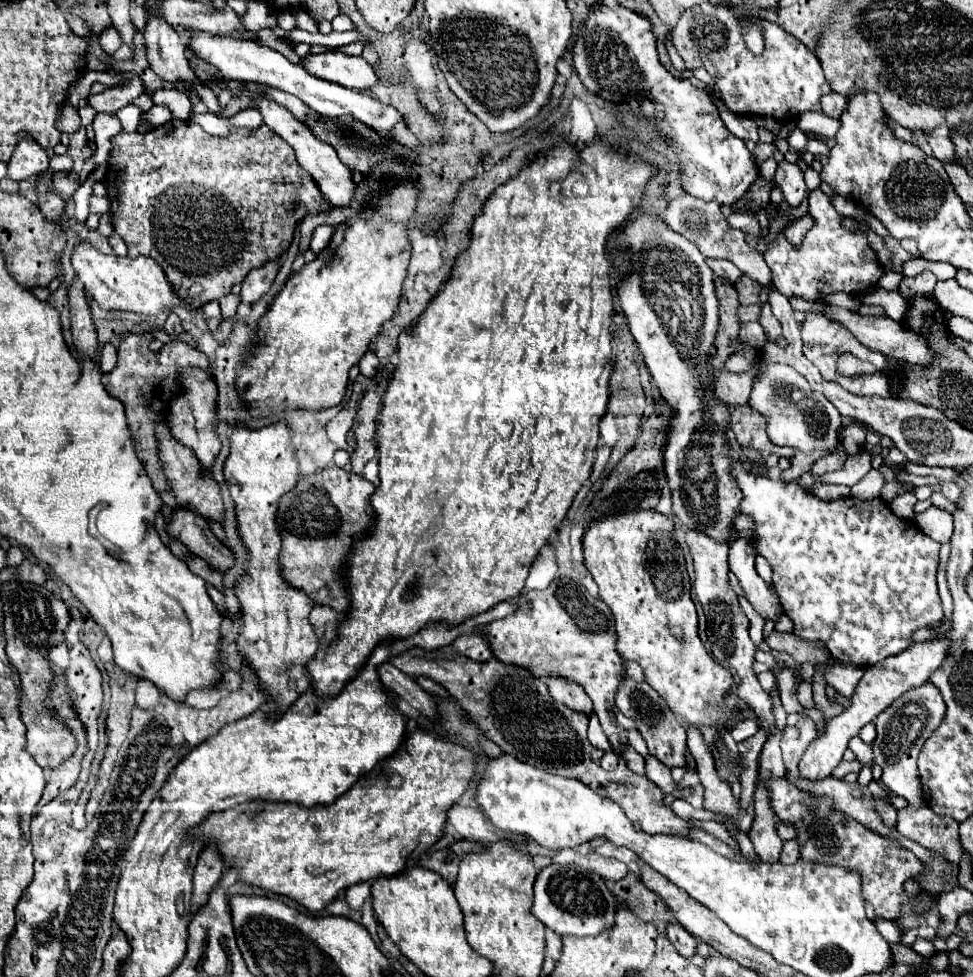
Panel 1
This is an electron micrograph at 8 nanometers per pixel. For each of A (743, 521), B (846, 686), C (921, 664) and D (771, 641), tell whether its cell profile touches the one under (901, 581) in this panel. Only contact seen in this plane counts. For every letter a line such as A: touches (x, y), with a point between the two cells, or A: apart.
A: touches (753, 521)
B: touches (850, 664)
C: touches (886, 657)
D: touches (813, 640)

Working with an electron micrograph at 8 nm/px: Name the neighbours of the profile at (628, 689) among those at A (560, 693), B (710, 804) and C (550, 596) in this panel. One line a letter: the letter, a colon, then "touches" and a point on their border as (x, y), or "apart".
A: apart
B: touches (686, 738)
C: touches (617, 690)

